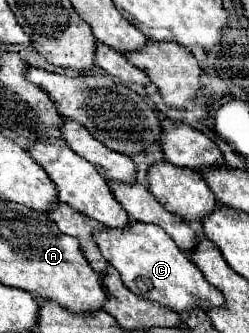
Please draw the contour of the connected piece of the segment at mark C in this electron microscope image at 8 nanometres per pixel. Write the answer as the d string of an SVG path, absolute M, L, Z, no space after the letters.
M131 220L127 228L101 228L93 232L93 238L103 254L103 258L117 268L123 284L141 298L169 306L175 312L185 312L189 308L199 308L201 300L211 302L211 306L223 306L223 296L203 278L201 270L189 260L189 256L175 246L175 242L155 224L143 224Z

